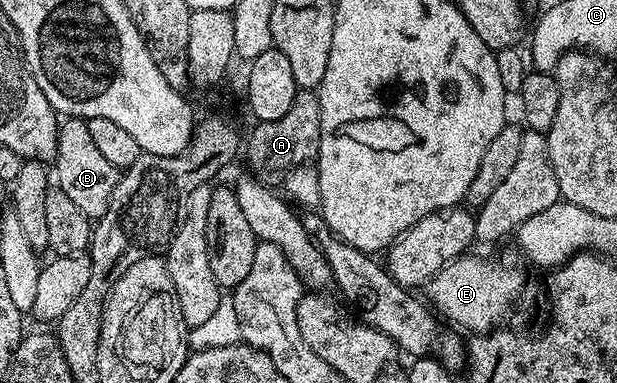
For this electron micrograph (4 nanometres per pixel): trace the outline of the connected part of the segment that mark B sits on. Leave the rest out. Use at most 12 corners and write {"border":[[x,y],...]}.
{"border":[[86,121],[59,124],[53,174],[92,220],[107,211],[121,171]]}

